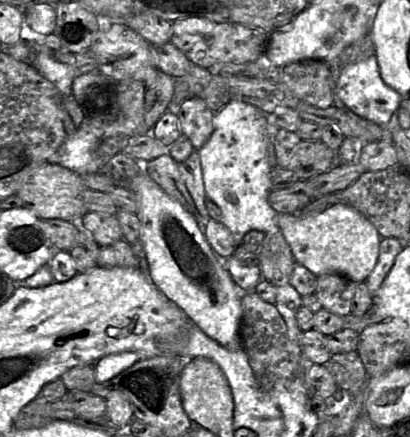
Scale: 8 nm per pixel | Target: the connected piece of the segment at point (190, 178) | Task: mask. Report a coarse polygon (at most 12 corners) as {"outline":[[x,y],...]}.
{"outline":[[198,151],[178,167],[198,212],[211,218]]}

